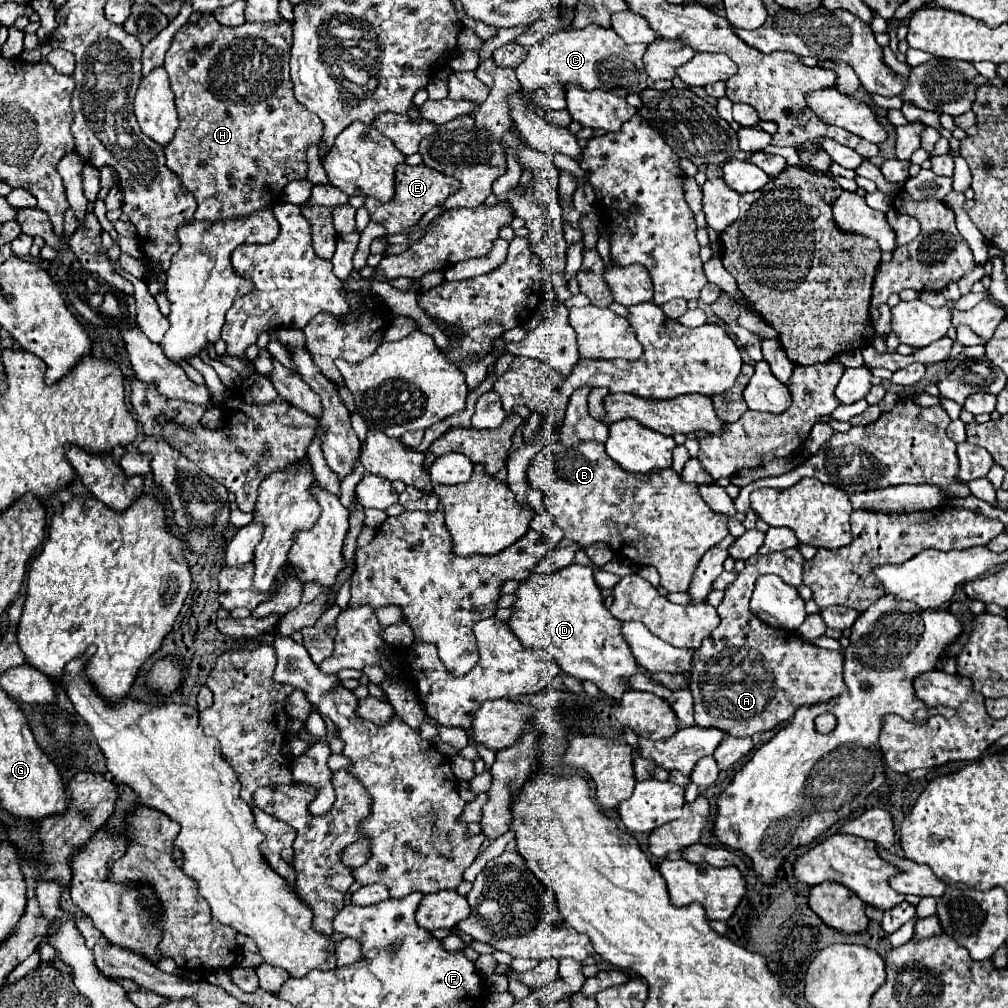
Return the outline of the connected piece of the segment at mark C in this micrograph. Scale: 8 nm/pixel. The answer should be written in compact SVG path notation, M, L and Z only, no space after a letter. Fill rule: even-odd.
M590 24L582 30L564 30L548 36L540 44L528 48L528 56L522 66L516 68L516 78L520 84L534 92L542 84L580 84L584 90L606 90L618 96L640 94L648 86L648 76L642 68L646 44L624 44L624 40L614 32L598 24Z

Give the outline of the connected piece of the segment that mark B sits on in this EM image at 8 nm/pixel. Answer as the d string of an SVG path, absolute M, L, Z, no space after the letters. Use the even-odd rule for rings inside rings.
M560 442L548 444L532 458L526 476L530 488L544 494L546 510L552 514L554 522L564 528L566 538L578 542L582 548L594 542L606 542L618 556L632 546L632 558L644 558L634 560L634 564L654 566L660 574L660 586L666 588L666 592L686 592L698 560L728 534L730 516L710 510L698 494L698 484L684 482L672 468L646 476L630 476L606 456L604 444L576 444L574 448L564 448Z

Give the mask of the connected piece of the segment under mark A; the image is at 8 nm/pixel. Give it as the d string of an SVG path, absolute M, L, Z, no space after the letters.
M794 546L790 550L772 552L772 554L756 554L744 562L744 570L738 572L736 580L724 590L724 600L718 606L720 624L718 628L702 642L692 656L692 670L690 670L690 692L694 696L694 718L698 726L704 728L720 728L736 738L746 738L756 732L766 732L776 728L782 722L790 722L794 712L800 706L814 706L828 702L840 694L846 694L846 684L842 676L842 654L834 650L826 650L814 644L806 644L798 640L796 632L782 632L764 624L758 616L750 612L748 600L754 590L754 582L762 574L776 574L790 586L802 584L802 564L804 556Z

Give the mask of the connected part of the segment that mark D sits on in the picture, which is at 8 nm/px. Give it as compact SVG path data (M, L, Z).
M570 564L552 576L548 574L532 574L530 578L522 580L516 594L516 602L512 604L512 616L508 620L508 626L516 634L516 638L526 648L542 648L552 654L552 658L558 662L558 666L564 670L564 674L574 676L578 680L590 680L594 682L606 696L620 698L622 692L628 690L624 684L624 678L638 672L636 660L630 652L628 642L620 634L620 620L610 614L610 610L604 606L600 588L596 586L592 578L592 568L582 564Z

